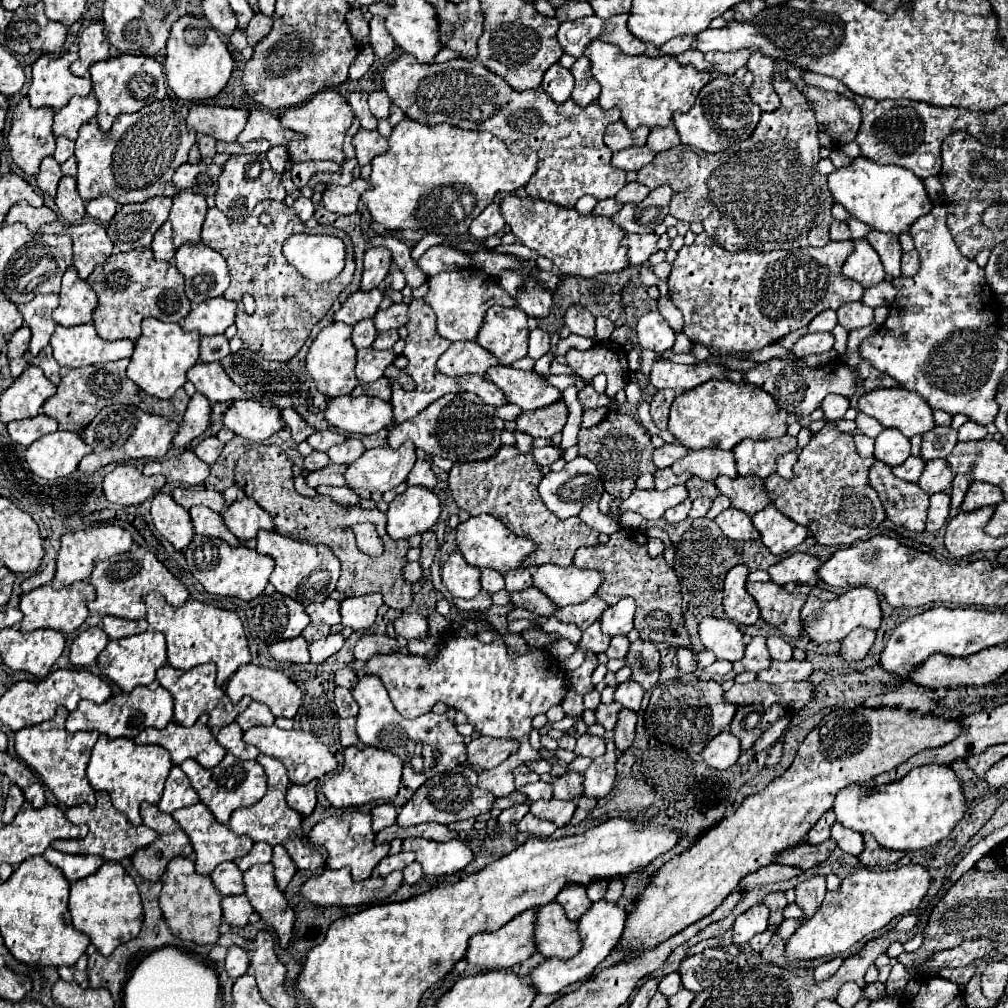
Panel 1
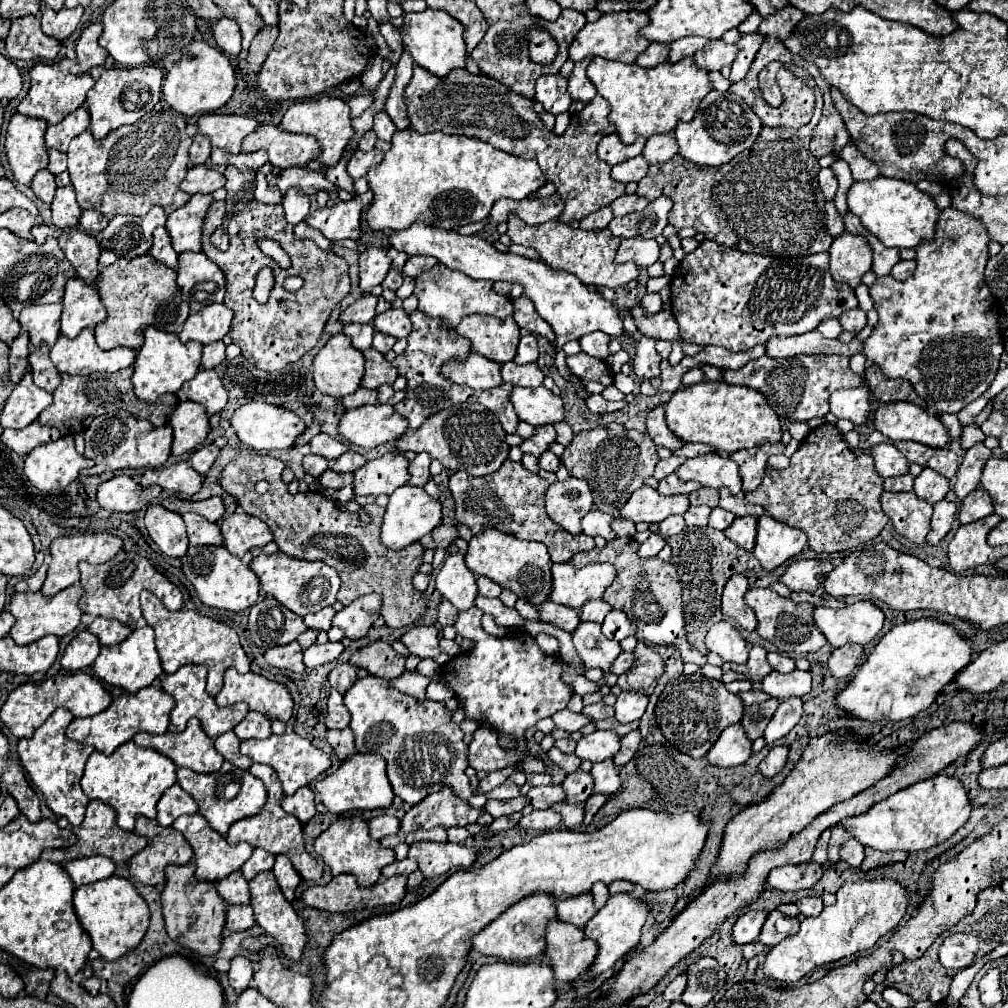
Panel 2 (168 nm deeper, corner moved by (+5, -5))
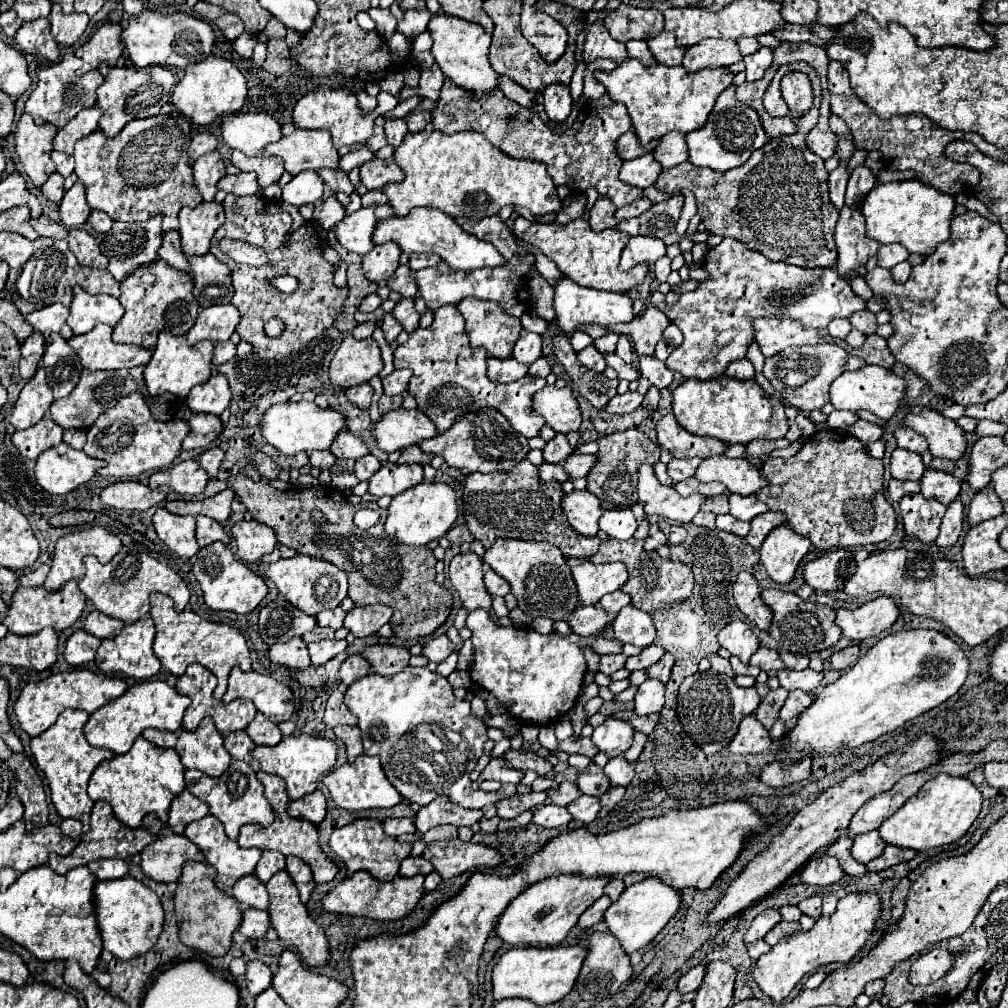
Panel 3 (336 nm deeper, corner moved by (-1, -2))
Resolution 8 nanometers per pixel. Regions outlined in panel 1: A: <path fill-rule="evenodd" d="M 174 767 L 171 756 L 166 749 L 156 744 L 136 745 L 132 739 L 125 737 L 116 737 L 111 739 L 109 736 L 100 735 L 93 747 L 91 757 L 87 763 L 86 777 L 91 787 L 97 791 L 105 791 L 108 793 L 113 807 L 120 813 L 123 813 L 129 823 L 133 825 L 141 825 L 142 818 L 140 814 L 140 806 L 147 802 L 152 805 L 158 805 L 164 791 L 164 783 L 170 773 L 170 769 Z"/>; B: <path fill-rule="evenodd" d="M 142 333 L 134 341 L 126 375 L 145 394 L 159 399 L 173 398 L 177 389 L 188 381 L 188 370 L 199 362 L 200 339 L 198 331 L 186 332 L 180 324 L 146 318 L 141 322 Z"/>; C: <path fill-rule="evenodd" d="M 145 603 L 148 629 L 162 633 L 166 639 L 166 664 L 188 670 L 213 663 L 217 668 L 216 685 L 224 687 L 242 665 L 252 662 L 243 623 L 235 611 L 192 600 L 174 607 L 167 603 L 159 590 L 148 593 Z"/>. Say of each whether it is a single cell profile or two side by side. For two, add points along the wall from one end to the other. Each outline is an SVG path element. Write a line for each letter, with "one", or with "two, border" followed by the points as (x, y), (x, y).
A: one
B: one
C: one

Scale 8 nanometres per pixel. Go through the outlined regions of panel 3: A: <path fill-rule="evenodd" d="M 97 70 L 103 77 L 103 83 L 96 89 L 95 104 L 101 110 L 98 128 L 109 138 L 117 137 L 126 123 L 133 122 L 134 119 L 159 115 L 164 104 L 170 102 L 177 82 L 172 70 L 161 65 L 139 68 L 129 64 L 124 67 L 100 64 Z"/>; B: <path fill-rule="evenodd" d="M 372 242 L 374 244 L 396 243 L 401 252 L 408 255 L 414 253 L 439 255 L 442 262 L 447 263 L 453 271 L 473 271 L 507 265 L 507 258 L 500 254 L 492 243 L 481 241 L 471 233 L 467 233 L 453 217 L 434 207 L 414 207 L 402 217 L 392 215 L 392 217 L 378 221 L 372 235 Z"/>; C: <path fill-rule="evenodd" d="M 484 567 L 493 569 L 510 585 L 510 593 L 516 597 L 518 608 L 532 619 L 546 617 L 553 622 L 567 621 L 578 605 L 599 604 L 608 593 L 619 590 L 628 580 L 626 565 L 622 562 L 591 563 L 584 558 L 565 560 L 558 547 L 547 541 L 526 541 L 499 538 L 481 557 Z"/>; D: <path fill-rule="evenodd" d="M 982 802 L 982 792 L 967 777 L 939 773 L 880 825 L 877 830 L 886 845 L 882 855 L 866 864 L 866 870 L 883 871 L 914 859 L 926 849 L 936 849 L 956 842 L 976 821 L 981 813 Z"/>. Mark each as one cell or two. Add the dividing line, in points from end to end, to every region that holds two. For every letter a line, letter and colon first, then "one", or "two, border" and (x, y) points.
A: one
B: one
C: two, border (566, 560), (565, 562), (574, 583), (574, 590), (577, 593), (577, 601), (579, 603)
D: two, border (886, 844), (913, 848), (918, 852)

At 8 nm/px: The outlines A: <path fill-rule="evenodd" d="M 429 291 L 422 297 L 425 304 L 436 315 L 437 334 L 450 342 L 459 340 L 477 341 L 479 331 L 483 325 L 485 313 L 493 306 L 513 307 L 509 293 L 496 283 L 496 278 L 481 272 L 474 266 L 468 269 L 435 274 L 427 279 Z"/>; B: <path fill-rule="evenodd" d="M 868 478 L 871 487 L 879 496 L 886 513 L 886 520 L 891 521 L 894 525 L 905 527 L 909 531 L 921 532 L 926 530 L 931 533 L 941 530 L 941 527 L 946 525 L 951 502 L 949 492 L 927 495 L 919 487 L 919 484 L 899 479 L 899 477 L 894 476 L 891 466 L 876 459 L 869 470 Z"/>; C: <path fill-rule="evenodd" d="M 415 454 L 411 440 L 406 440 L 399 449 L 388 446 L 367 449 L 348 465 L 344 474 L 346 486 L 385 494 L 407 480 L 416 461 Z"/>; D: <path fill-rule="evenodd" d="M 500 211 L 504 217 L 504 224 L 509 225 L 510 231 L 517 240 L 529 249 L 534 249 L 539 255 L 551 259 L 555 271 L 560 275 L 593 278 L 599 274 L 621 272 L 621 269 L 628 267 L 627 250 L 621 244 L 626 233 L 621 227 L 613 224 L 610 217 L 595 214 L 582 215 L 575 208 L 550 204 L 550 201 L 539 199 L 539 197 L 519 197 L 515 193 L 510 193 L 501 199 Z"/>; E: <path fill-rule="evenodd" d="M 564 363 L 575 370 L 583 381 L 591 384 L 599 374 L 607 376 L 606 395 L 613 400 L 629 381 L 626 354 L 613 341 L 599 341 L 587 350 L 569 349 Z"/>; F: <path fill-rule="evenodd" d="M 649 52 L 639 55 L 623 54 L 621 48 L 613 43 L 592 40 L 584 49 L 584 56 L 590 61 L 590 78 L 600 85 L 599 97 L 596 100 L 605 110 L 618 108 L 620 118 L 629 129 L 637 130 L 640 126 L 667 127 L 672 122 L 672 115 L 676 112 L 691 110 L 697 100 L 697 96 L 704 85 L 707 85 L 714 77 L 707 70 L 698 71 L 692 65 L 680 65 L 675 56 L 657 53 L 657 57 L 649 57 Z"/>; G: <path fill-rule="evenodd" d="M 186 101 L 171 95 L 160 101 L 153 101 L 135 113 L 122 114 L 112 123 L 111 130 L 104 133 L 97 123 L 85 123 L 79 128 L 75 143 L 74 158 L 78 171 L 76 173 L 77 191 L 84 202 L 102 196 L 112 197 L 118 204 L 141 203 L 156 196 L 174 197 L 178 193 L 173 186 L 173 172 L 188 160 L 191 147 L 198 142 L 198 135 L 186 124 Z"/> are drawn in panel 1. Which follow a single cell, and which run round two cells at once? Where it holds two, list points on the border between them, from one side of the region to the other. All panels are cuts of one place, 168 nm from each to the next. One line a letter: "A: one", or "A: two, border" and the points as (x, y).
A: one
B: two, border (930, 495), (925, 521), (926, 529)
C: one
D: one
E: one
F: one
G: one

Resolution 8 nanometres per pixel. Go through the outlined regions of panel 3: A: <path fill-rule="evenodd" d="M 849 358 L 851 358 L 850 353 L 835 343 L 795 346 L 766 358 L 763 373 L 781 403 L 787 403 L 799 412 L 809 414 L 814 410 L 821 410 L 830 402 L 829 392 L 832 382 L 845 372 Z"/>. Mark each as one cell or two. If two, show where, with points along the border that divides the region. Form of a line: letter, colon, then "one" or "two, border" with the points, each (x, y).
A: one

